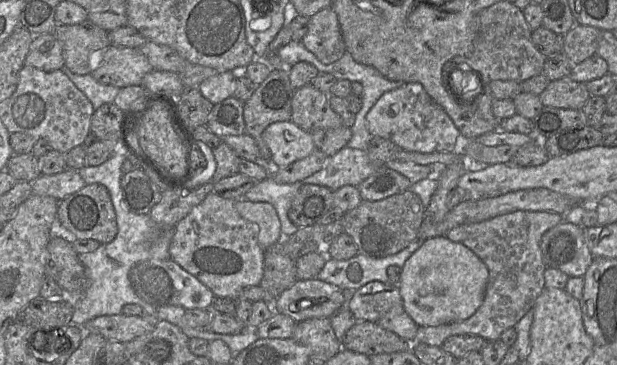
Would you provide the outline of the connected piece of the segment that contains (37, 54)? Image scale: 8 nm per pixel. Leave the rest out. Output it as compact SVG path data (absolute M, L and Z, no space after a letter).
M53 33L34 36L24 65L43 71L61 69L65 65L62 46Z

